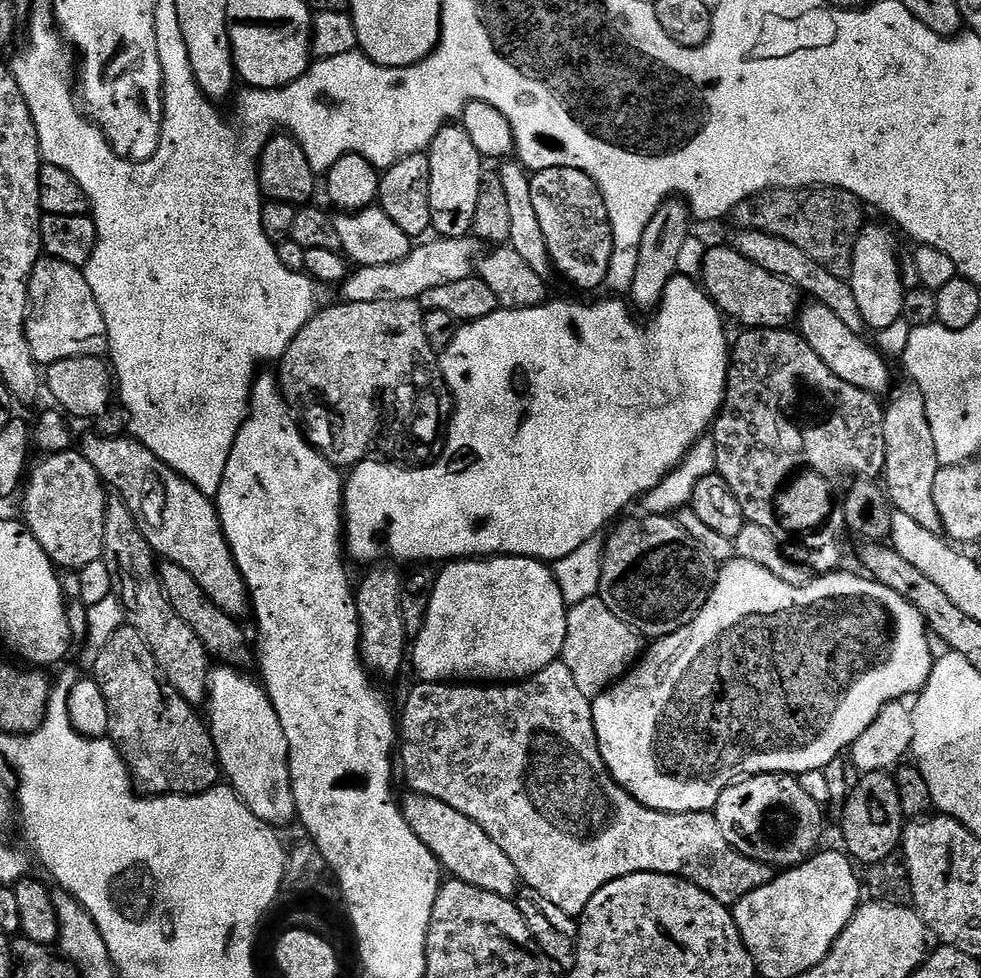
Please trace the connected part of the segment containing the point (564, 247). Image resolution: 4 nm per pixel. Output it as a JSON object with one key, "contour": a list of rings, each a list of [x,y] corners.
{"contour":[[[548,167],[533,173],[529,180],[533,207],[557,275],[582,290],[602,288],[613,258],[614,236],[608,207],[597,184],[584,171],[573,167]]]}

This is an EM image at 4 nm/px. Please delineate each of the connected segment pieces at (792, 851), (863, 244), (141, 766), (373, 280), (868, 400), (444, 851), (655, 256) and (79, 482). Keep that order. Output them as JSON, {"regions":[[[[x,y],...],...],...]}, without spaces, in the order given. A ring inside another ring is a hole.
{"regions":[[[[765,774],[750,776],[731,784],[718,798],[714,815],[718,822],[718,830],[722,830],[722,838],[730,842],[746,858],[754,858],[758,862],[768,864],[773,870],[787,870],[803,864],[809,856],[821,847],[820,835],[824,832],[825,809],[806,790],[802,790],[799,779],[792,774]]],[[[865,223],[860,229],[852,251],[850,283],[858,310],[862,310],[865,325],[871,328],[892,328],[902,320],[902,302],[906,291],[900,277],[901,257],[896,257],[896,240],[880,224]]],[[[127,626],[117,627],[110,640],[95,653],[94,660],[94,679],[110,710],[108,736],[127,764],[132,786],[137,793],[146,796],[200,796],[203,792],[217,787],[221,783],[222,773],[212,733],[201,713],[199,716],[196,713],[199,711],[188,704],[186,698],[182,698],[182,694],[174,690],[174,686],[170,686],[154,654],[150,654],[150,646],[146,646],[142,634]]],[[[470,236],[458,239],[439,237],[432,240],[422,245],[419,243],[413,247],[410,255],[396,263],[387,263],[386,266],[357,267],[343,281],[343,299],[350,304],[418,300],[427,290],[434,290],[439,286],[450,286],[451,283],[464,281],[474,274],[481,255],[480,248],[482,249],[478,240]]],[[[749,328],[741,331],[741,336],[735,337],[734,343],[730,348],[730,363],[728,366],[728,389],[724,391],[724,407],[720,409],[719,416],[716,417],[711,429],[710,435],[712,441],[716,443],[716,471],[718,475],[724,479],[730,486],[730,490],[734,490],[734,498],[738,498],[738,503],[742,506],[742,514],[747,523],[754,526],[762,526],[762,530],[766,530],[770,535],[778,541],[782,542],[785,556],[796,564],[802,565],[812,574],[827,574],[837,571],[841,567],[840,564],[844,560],[844,536],[846,537],[846,514],[844,513],[844,498],[846,485],[857,478],[876,478],[884,471],[884,463],[886,462],[886,438],[884,437],[884,408],[881,401],[877,397],[871,396],[866,390],[858,390],[858,386],[850,386],[850,382],[842,382],[842,378],[838,378],[838,374],[834,374],[834,370],[830,370],[830,366],[826,366],[826,362],[822,362],[822,358],[818,358],[818,354],[814,354],[814,350],[810,350],[810,346],[802,339],[799,331],[789,330],[786,328]]],[[[408,794],[402,800],[402,811],[406,818],[406,826],[414,830],[418,842],[434,854],[434,858],[441,866],[441,869],[451,879],[461,880],[470,886],[478,886],[478,890],[490,890],[490,894],[498,894],[509,898],[515,897],[522,887],[522,881],[514,862],[510,862],[502,846],[478,826],[466,814],[458,814],[454,806],[446,806],[433,796],[422,796],[419,794]]],[[[673,198],[658,206],[654,218],[650,218],[646,230],[642,230],[642,242],[638,245],[638,266],[634,270],[634,282],[630,289],[630,297],[632,296],[638,307],[649,310],[659,308],[668,284],[677,279],[680,255],[688,244],[688,223],[693,223],[693,220],[694,217],[683,199]]],[[[76,450],[53,452],[31,465],[22,488],[23,523],[38,538],[38,546],[60,570],[79,570],[104,554],[104,523],[109,493],[99,474]]]]}

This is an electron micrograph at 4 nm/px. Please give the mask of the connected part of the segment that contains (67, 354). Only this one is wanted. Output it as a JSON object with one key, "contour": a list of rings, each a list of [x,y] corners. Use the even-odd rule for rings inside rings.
{"contour":[[[41,258],[32,272],[31,291],[34,293],[34,318],[28,322],[28,341],[37,364],[47,366],[75,356],[103,357],[108,352],[106,322],[102,310],[98,310],[98,302],[94,302],[94,290],[90,290],[90,282],[86,282],[81,269],[66,262]]]}

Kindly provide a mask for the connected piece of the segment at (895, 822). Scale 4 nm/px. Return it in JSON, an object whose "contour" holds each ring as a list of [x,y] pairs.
{"contour":[[[888,772],[861,775],[858,786],[848,793],[848,801],[844,803],[842,815],[845,844],[843,847],[857,865],[871,866],[882,862],[901,847],[906,817],[902,810],[902,801],[898,798],[895,775]]]}

